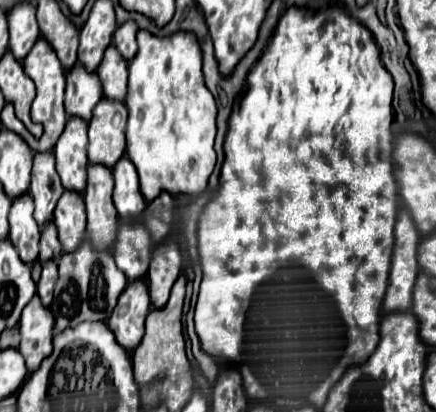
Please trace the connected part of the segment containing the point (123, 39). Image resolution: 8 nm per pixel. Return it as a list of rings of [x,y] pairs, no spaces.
[[[126,21],[114,33],[114,43],[126,61],[130,61],[136,55],[136,49],[138,49],[136,47],[136,31],[138,31],[138,25],[134,21]]]

